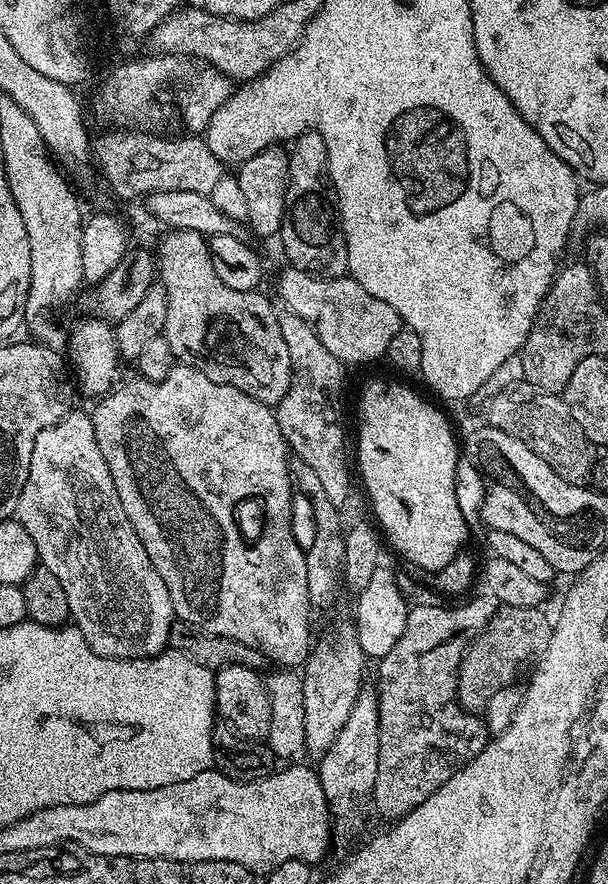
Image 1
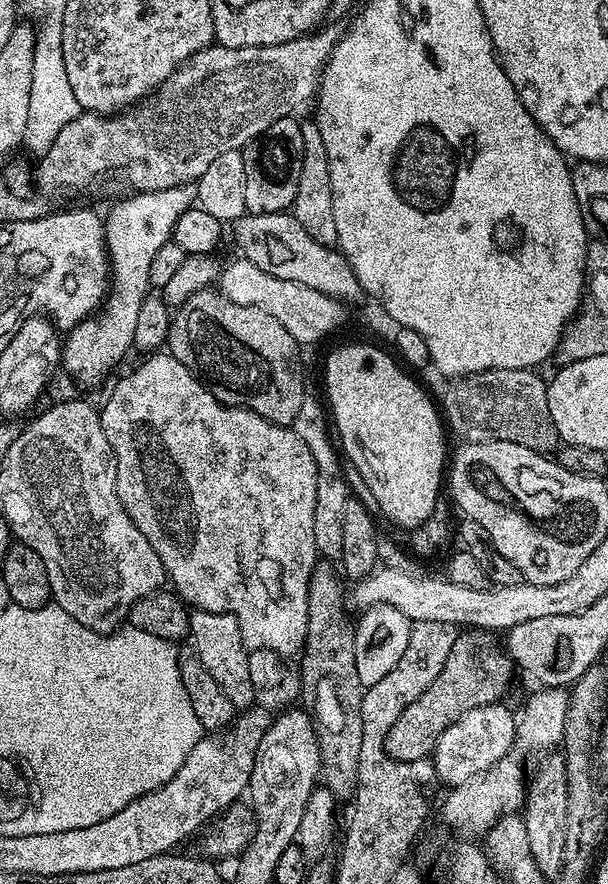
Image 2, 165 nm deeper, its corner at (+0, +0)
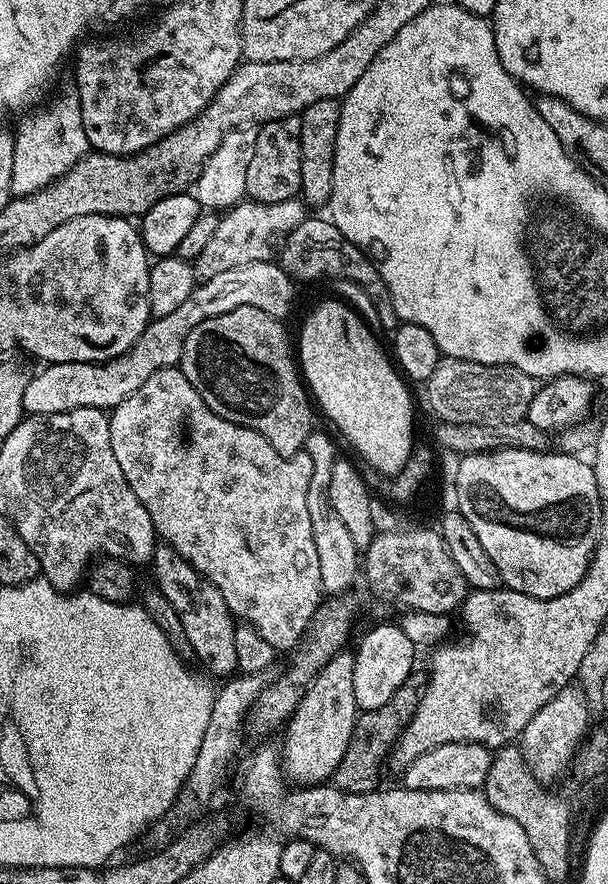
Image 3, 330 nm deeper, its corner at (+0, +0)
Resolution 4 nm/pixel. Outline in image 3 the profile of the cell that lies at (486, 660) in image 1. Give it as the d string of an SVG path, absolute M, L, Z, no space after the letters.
M405 686L396 691L392 701L386 706L378 706L378 710L360 712L356 718L354 734L350 738L350 746L346 746L346 754L342 754L342 762L338 762L331 783L343 792L377 791L380 767L383 769L388 757L392 755L392 747L408 725L408 720L415 714L417 703L417 689Z

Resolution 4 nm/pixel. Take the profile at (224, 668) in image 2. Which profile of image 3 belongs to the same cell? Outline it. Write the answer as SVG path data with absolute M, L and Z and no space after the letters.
M163 542L157 543L152 552L151 568L152 576L156 579L153 580L155 587L166 594L170 606L174 606L182 621L182 630L186 630L191 655L196 655L213 672L213 677L231 677L237 671L238 664L237 648L234 647L234 634L238 624L226 606L226 598L222 598L218 586L214 586L202 573L194 570L194 566L186 562L186 558L178 554L178 550Z

